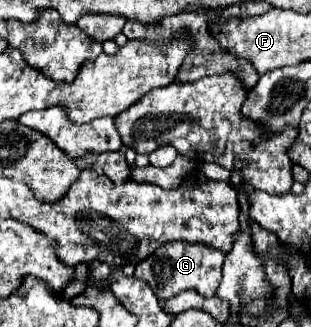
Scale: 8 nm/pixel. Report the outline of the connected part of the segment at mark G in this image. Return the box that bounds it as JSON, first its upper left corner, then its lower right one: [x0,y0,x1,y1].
[135,242,225,301]

